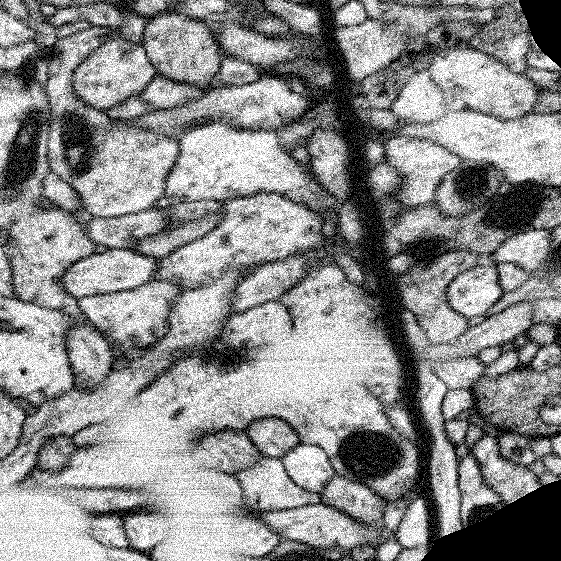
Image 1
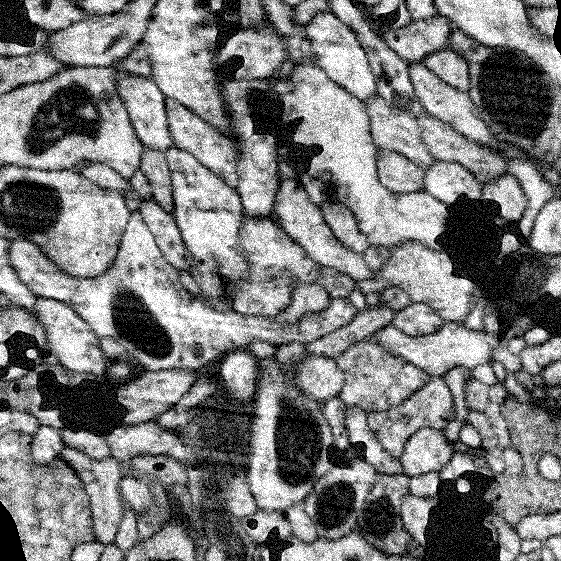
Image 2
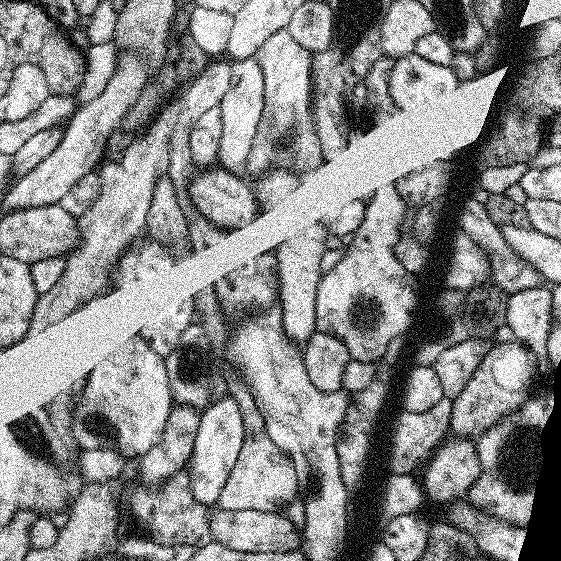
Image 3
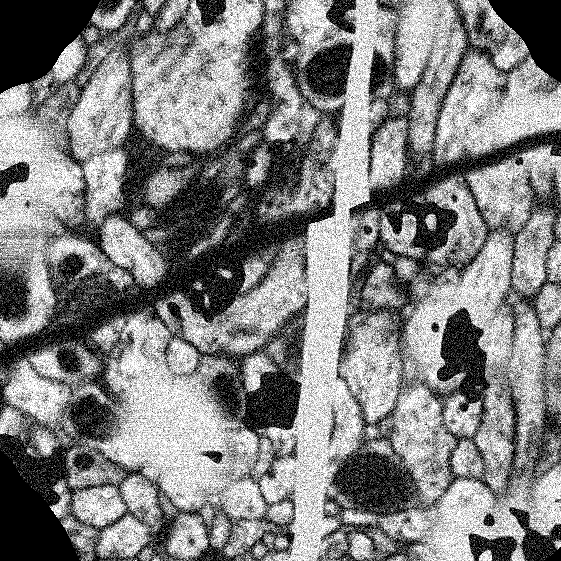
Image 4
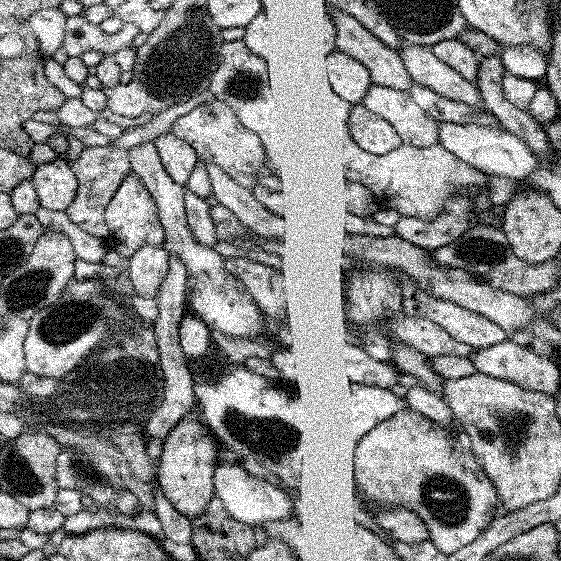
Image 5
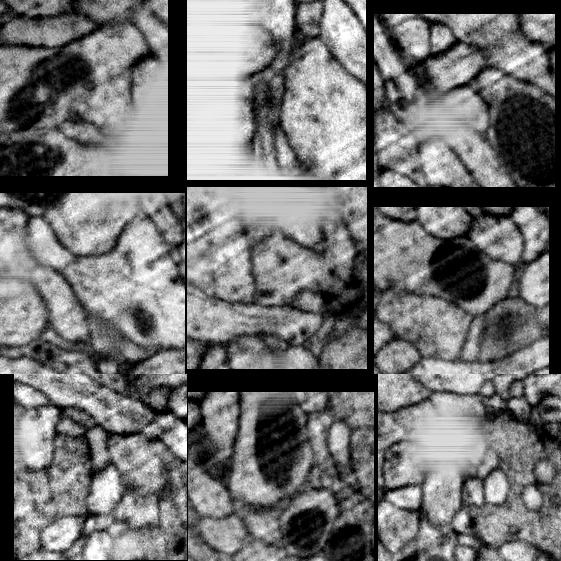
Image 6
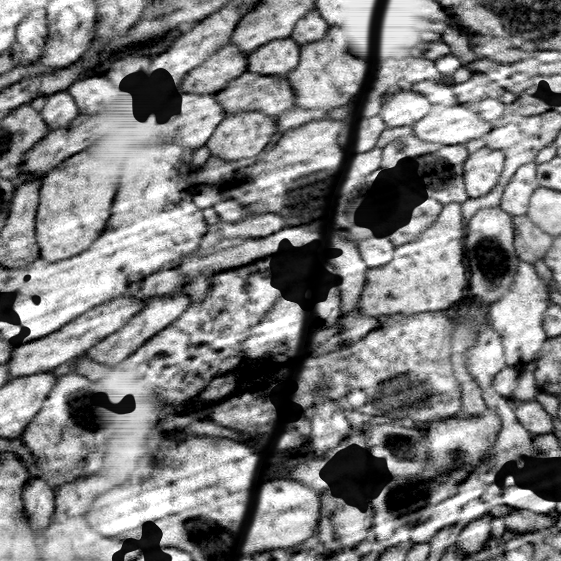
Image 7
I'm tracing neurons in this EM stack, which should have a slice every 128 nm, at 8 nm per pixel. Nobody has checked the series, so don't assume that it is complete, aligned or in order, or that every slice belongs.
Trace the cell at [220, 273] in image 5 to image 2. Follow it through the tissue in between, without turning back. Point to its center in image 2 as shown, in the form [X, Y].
[452, 344]

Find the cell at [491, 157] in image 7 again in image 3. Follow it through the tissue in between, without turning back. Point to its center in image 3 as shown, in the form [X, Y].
[422, 86]

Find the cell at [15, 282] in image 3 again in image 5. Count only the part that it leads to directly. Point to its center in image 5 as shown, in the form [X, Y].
[424, 556]

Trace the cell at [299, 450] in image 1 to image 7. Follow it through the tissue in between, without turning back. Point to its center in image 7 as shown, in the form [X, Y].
[277, 57]

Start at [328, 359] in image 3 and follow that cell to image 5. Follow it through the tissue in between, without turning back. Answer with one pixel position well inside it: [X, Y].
[240, 200]

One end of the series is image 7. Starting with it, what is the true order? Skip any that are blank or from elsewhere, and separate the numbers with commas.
7, 4, 5, 2, 6, 1, 3

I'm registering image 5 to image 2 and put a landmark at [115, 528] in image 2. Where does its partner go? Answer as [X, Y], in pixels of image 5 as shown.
[74, 510]

